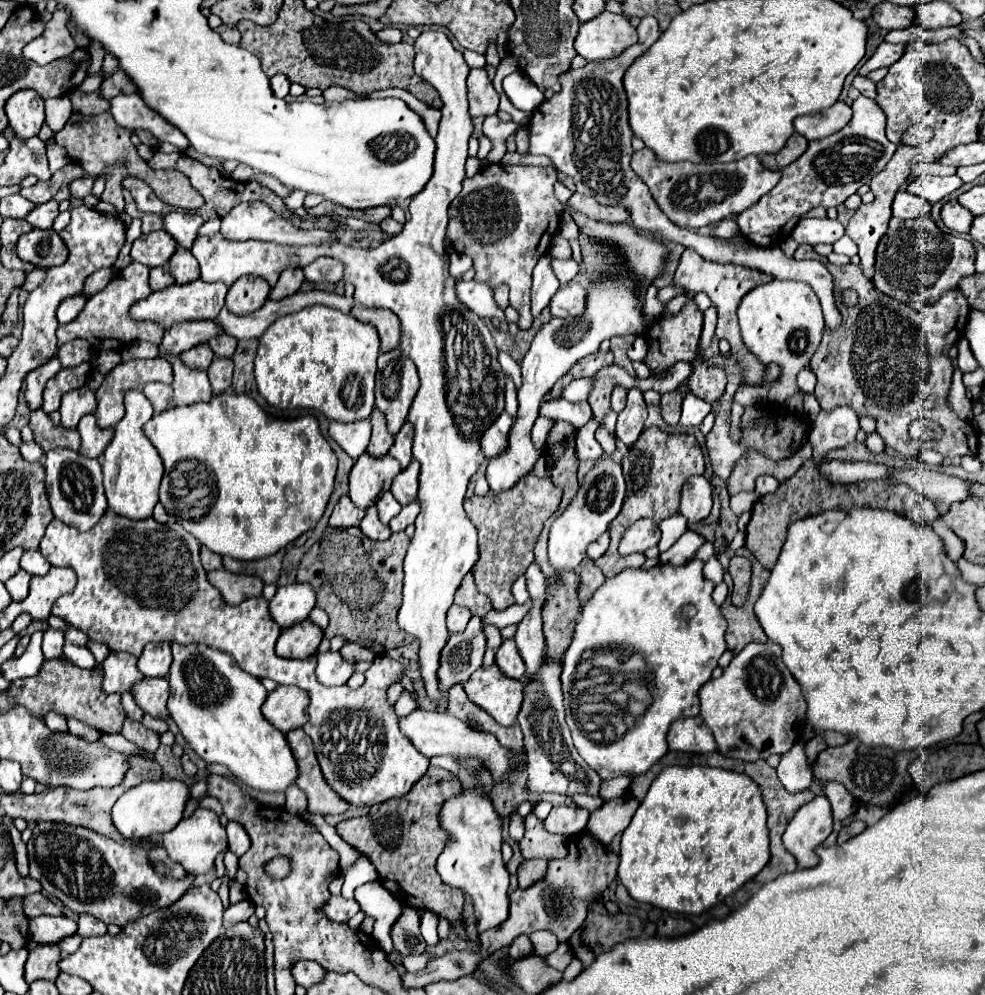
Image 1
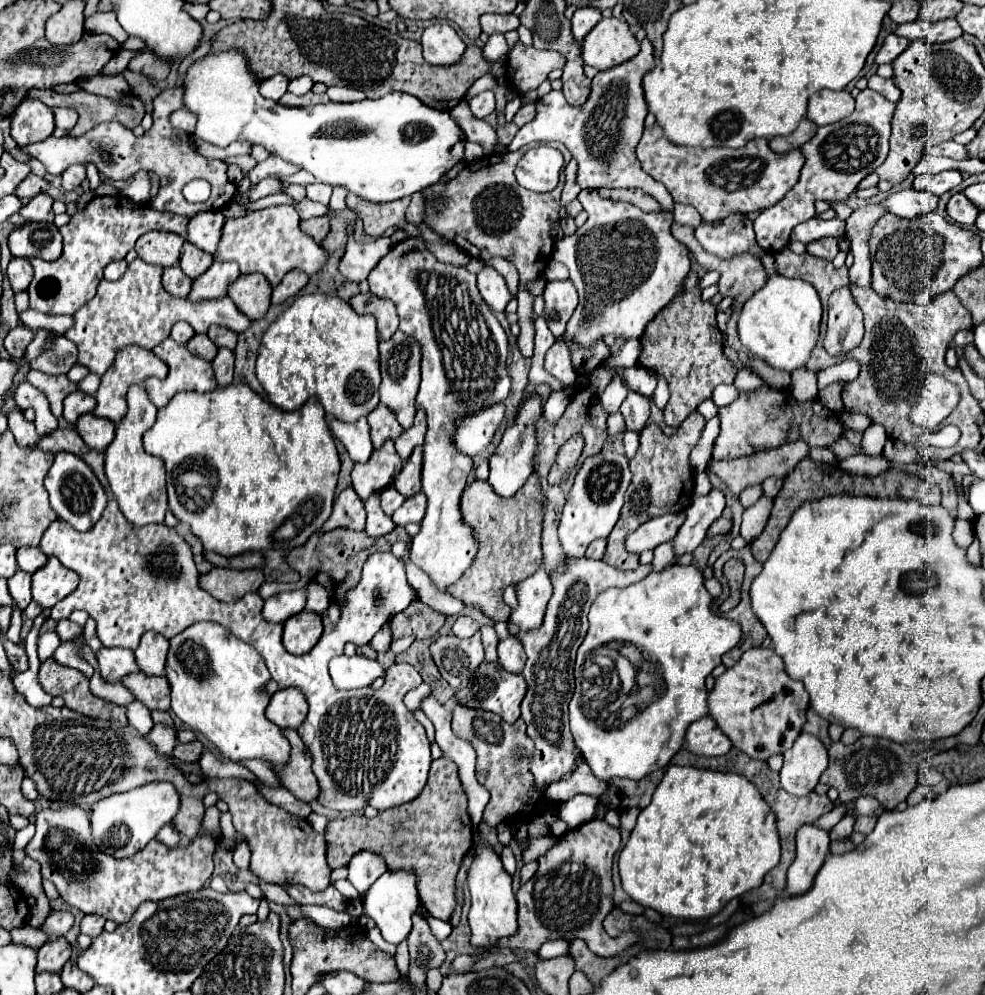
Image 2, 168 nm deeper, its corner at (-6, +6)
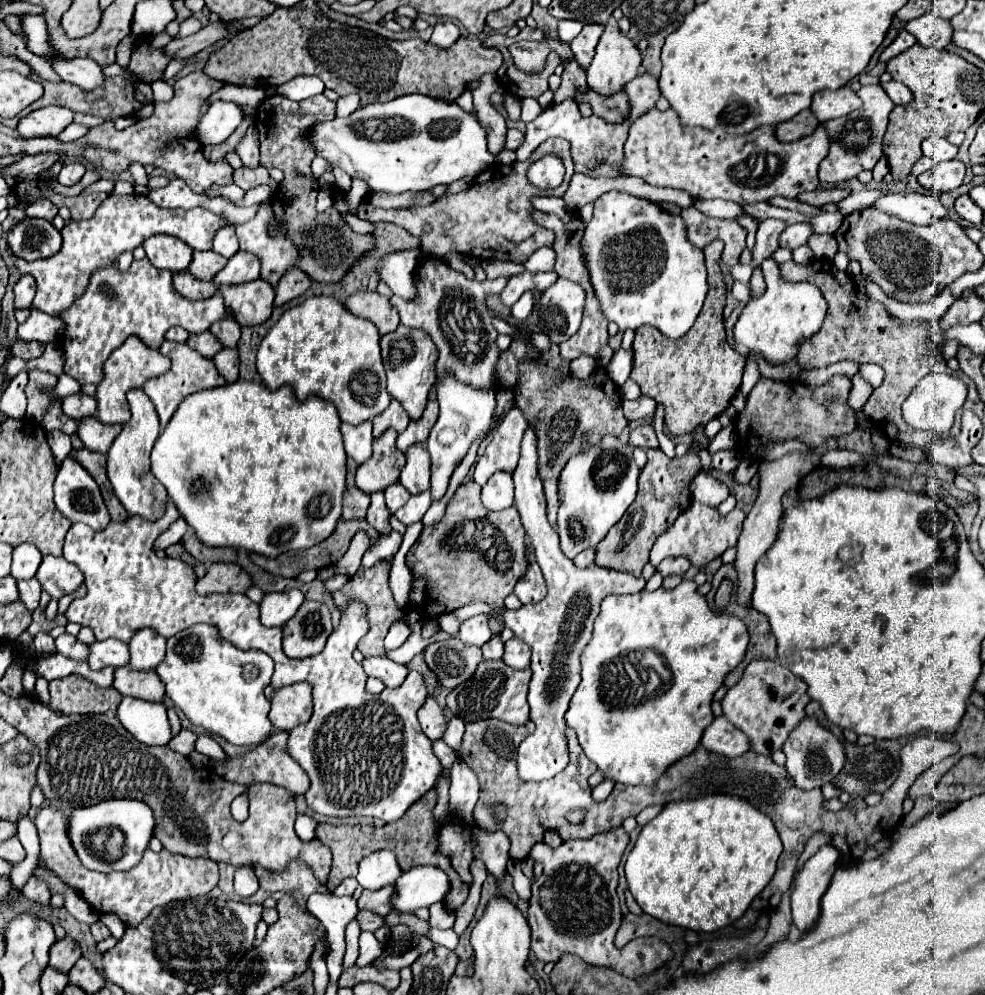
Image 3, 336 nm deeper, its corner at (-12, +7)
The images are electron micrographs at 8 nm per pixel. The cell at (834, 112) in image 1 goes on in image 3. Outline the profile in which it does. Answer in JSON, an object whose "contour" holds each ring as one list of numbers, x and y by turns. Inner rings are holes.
{"contour":[[842,86,838,90,820,90,812,98,810,110,820,122,840,118,844,114,850,114,852,110,860,108,862,100,852,92,850,86]]}

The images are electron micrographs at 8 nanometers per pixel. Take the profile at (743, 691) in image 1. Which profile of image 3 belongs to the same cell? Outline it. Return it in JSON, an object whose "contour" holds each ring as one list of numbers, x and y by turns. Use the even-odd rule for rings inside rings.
{"contour":[[754,660,746,670,740,682,730,688,722,700,724,716,742,732,748,734,750,746,754,752,772,754,782,748,788,734,796,728,806,714,804,708,810,702,806,694,806,684,792,676,788,668,782,668,774,660]]}

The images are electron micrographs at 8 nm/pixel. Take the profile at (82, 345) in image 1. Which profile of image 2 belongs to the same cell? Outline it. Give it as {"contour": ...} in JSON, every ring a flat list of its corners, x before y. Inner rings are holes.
{"contour":[[56,337,54,345,46,353,30,361,30,367,44,373,52,373,52,375,62,375,62,373,68,373,76,361,78,361,76,343,72,343,66,337]]}

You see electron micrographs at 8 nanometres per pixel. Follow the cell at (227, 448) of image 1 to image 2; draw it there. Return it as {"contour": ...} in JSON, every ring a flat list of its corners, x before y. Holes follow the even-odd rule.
{"contour":[[248,385,216,387,204,395,176,393,166,407,158,409,156,423,144,433,144,447,150,455,164,459,170,511,192,527,206,551,234,557,274,547,300,547,332,513,340,459,318,401,308,401,296,411,282,411,266,403],[286,521,292,521,296,535,280,541,276,531]]}

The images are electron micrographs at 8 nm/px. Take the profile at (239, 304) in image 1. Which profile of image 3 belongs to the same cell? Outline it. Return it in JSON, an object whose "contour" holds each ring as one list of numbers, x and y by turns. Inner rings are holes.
{"contour":[[252,280,246,284,220,286,226,310,240,326,258,326,266,322,274,308,274,288,266,280]]}

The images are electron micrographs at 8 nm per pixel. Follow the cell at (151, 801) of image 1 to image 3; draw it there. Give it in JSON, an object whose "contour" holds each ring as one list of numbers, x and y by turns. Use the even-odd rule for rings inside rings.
{"contour":[[108,800,88,808,76,808,68,816,68,836,80,862,96,872,122,872,136,866,152,838,154,816,138,800]]}

